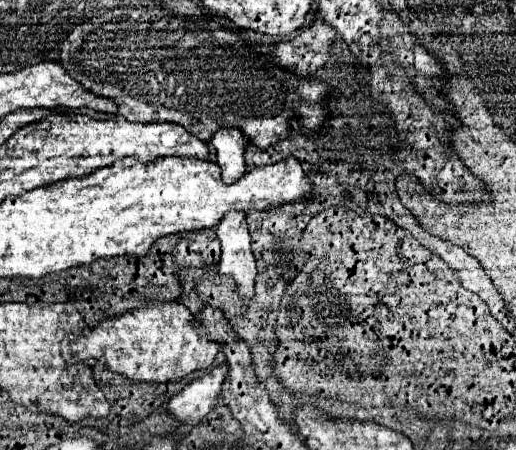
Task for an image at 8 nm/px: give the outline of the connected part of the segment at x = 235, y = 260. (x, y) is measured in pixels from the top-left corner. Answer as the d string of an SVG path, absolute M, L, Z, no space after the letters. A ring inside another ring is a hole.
M229 211L215 231L221 241L219 275L233 277L239 297L243 299L243 303L249 303L249 299L253 297L257 265L249 249L249 231L245 223L245 213Z

